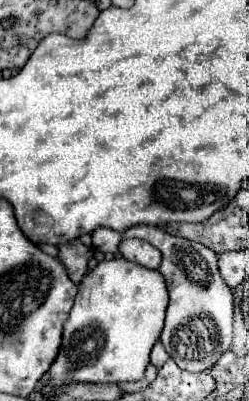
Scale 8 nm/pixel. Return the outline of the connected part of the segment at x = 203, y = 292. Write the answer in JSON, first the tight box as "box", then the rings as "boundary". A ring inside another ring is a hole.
{"box":[125,227,233,371],"boundary":[[[131,227],[125,237],[139,237],[163,255],[159,273],[165,277],[169,289],[167,319],[161,333],[161,343],[173,361],[185,371],[205,371],[215,365],[215,361],[231,347],[233,337],[233,293],[223,283],[217,269],[217,253],[209,247],[189,241],[177,235],[169,235],[159,227]]]}

